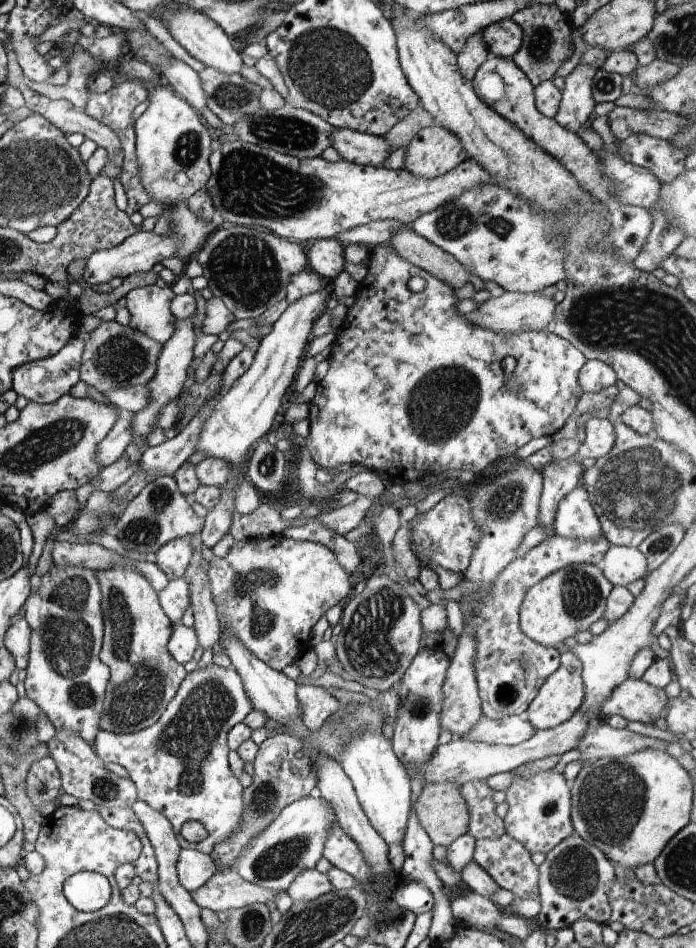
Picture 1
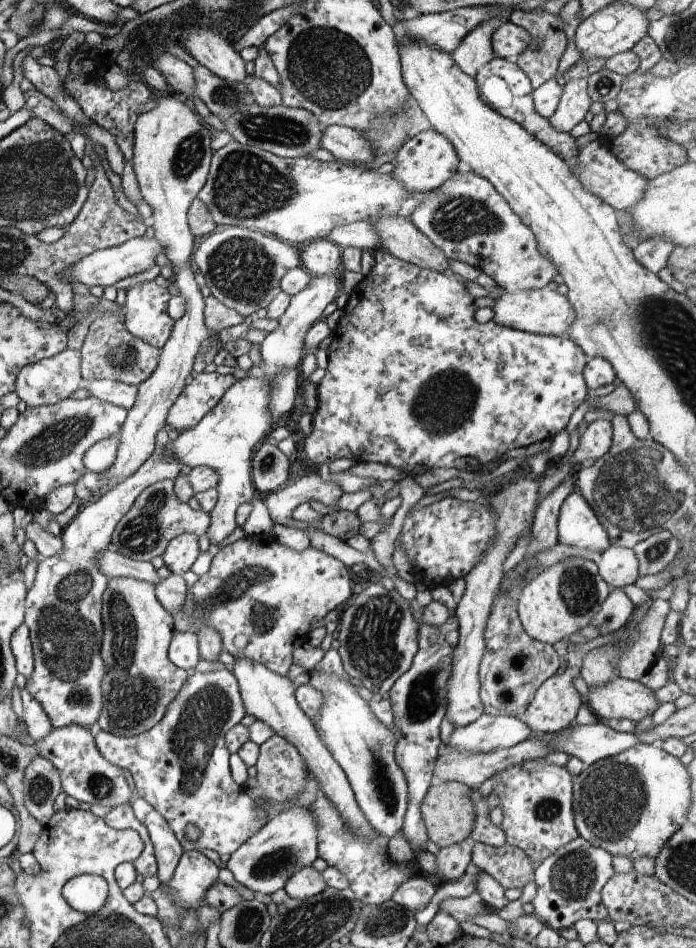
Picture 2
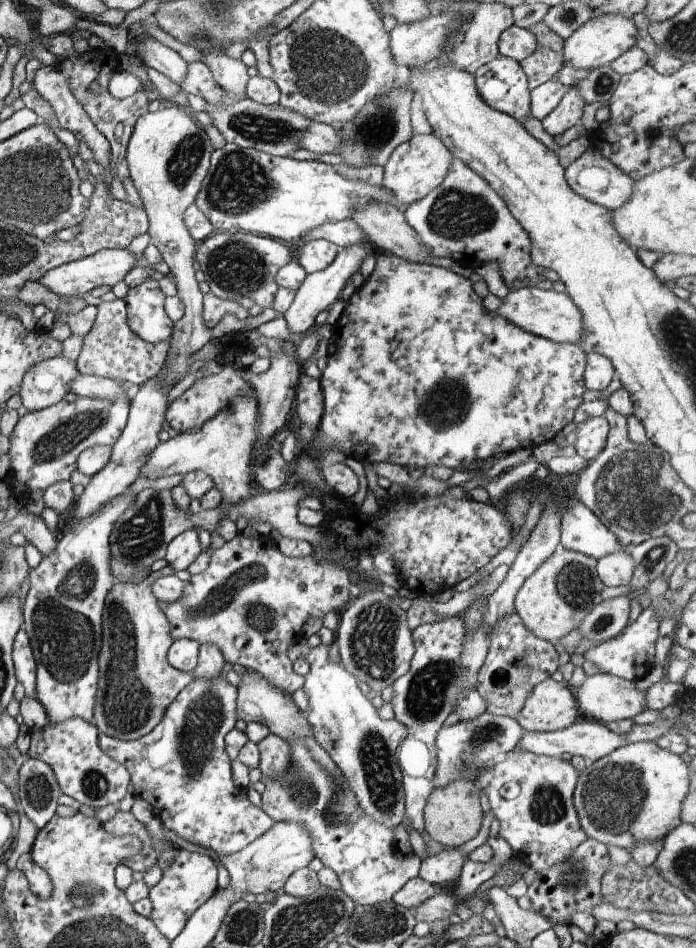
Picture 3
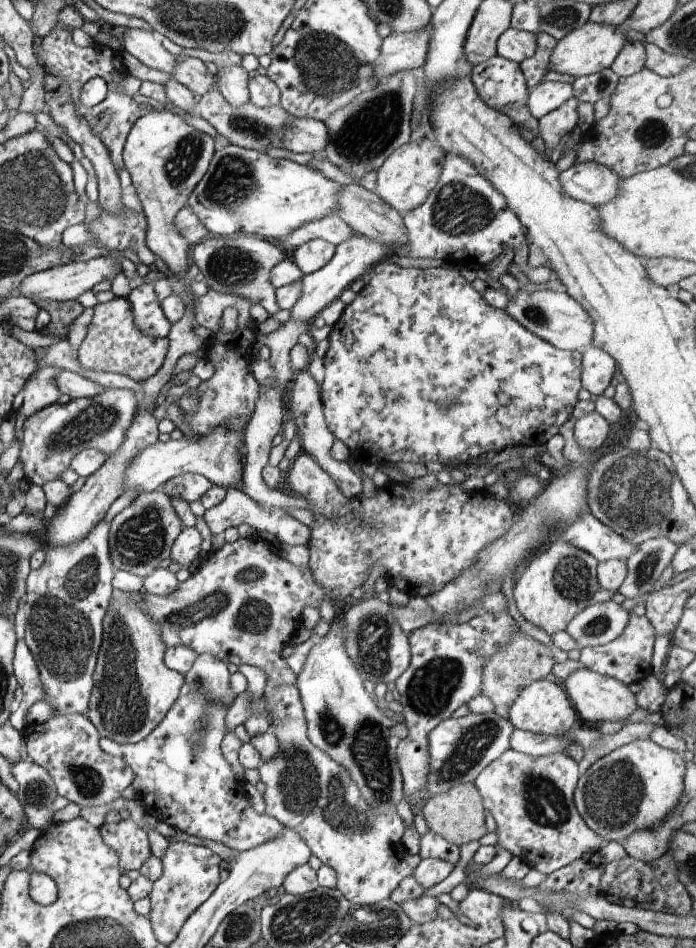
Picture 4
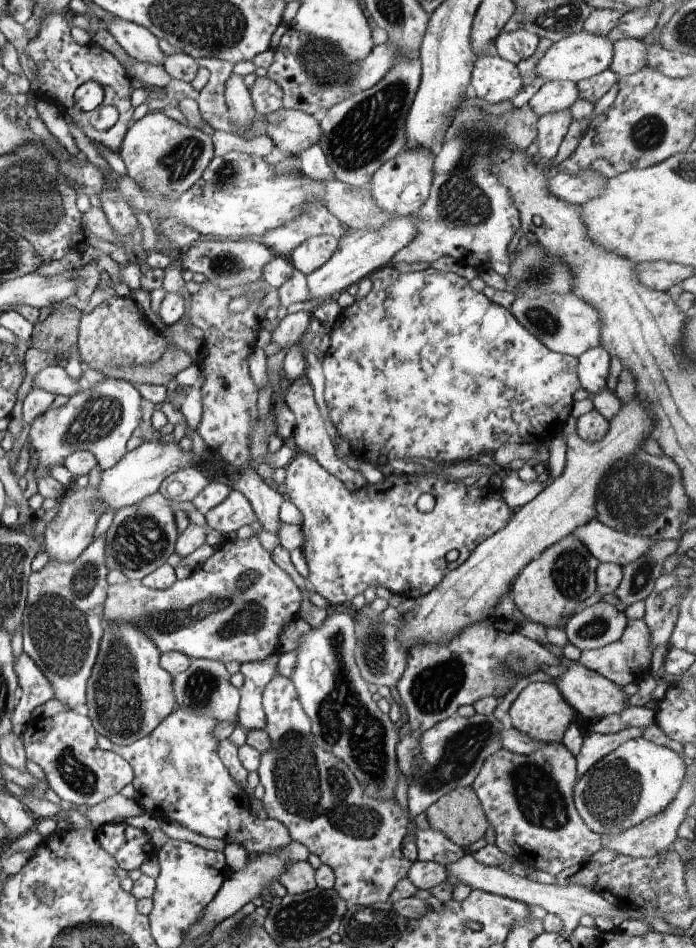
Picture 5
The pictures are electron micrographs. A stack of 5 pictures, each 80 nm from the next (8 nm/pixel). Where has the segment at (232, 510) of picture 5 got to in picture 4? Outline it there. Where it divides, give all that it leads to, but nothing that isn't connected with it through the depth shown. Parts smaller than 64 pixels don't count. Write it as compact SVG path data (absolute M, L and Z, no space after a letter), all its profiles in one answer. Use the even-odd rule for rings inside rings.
M233 488L227 490L223 502L220 502L220 504L214 506L212 509L206 510L203 518L212 532L212 535L222 534L222 532L226 532L228 528L238 528L241 524L248 524L257 529L258 532L268 531L276 535L282 545L307 545L310 541L309 528L298 522L298 520L294 520L284 509L285 508L280 508L277 512L270 512L270 510L262 508L258 502L254 502L254 500L250 499L250 496L244 494L240 488Z

